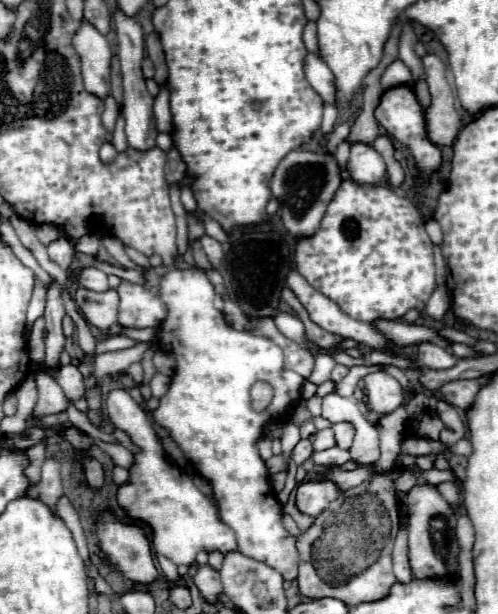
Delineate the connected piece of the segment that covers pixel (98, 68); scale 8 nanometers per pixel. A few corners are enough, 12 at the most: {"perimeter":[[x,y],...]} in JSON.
{"perimeter":[[88,22],[74,36],[84,88],[110,96],[108,40]]}

